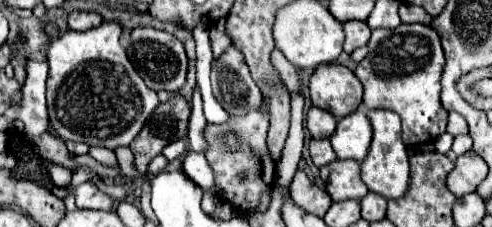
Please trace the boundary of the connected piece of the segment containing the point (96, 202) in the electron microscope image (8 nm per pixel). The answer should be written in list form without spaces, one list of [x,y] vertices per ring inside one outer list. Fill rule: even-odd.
[[[84,182],[76,188],[76,206],[78,208],[90,208],[90,210],[114,210],[114,200],[100,192],[92,182]]]

